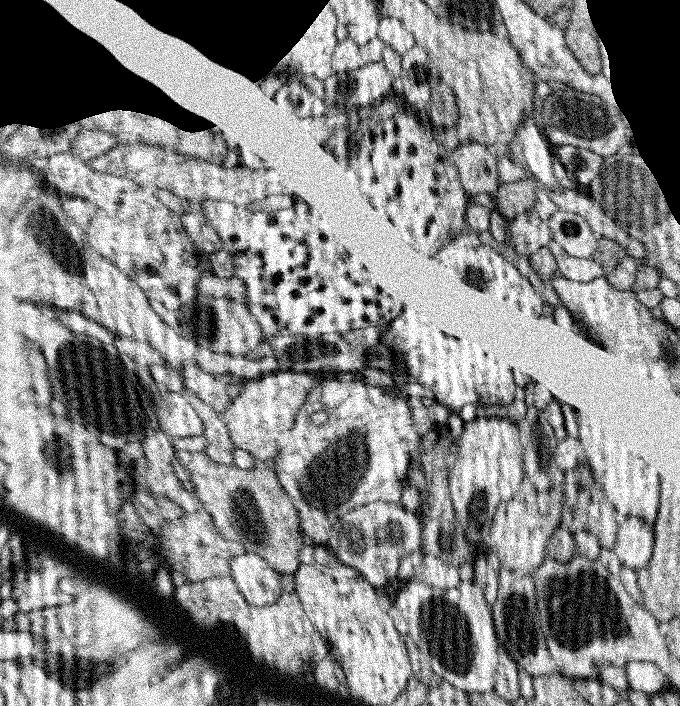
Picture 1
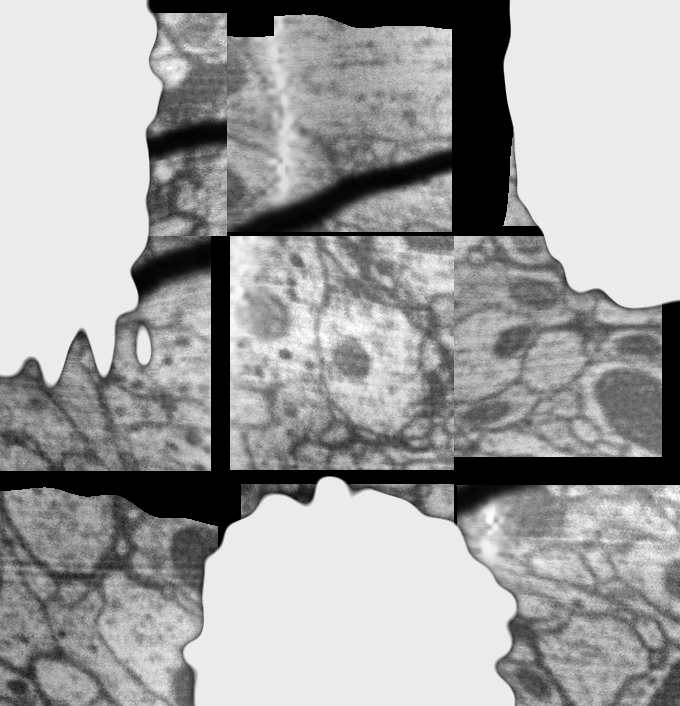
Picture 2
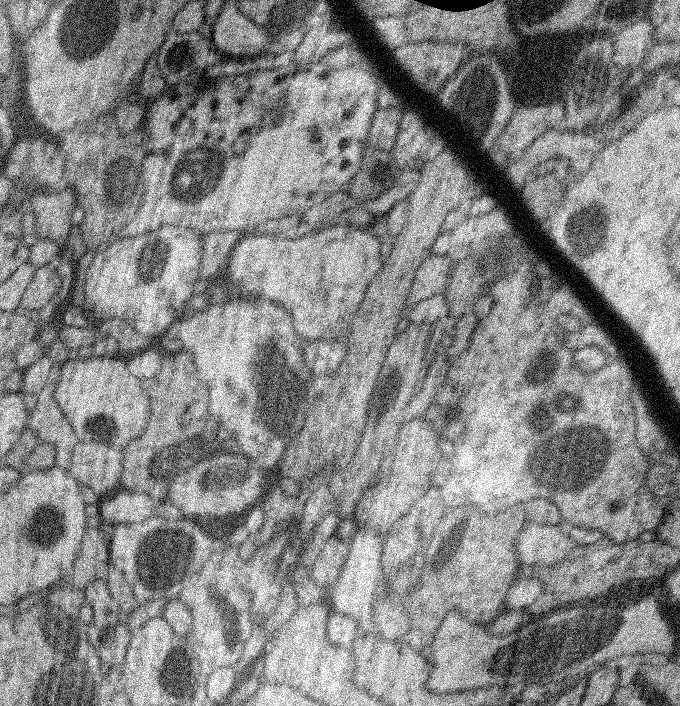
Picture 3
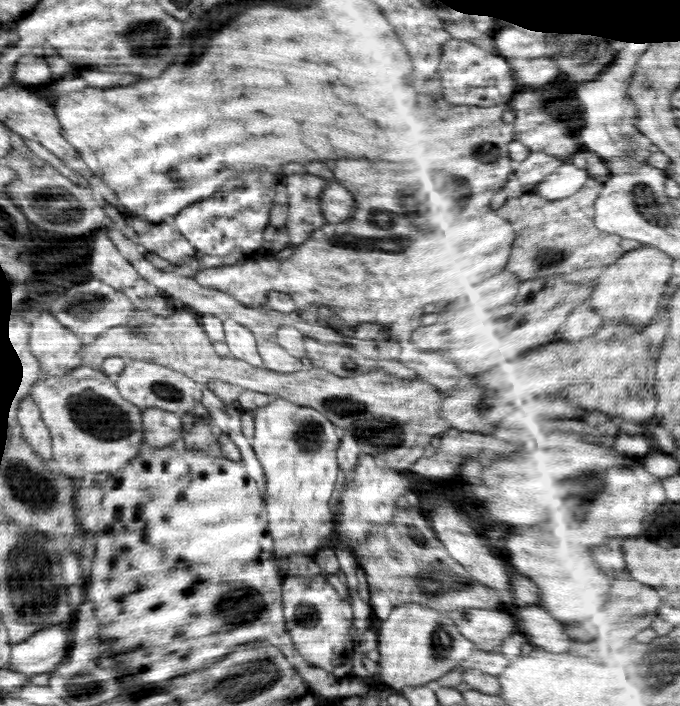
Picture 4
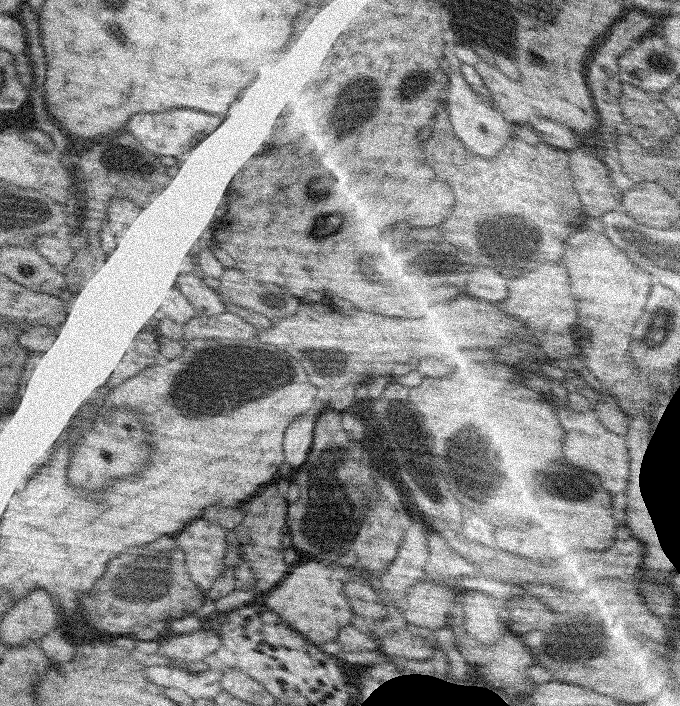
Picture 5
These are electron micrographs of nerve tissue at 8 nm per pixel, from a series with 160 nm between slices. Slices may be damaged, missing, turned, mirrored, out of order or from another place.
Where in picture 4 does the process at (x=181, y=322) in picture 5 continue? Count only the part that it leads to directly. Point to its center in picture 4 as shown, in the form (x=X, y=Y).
(x=243, y=343)

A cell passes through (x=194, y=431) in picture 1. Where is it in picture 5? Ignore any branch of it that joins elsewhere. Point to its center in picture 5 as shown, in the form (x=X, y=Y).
(x=205, y=301)

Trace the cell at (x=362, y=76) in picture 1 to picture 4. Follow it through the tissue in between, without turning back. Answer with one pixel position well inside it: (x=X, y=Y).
(x=45, y=652)

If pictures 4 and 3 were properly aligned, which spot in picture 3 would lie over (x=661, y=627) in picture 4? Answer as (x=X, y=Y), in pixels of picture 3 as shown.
(x=89, y=629)

